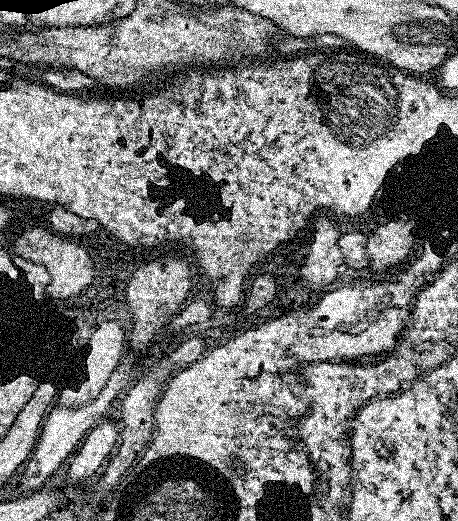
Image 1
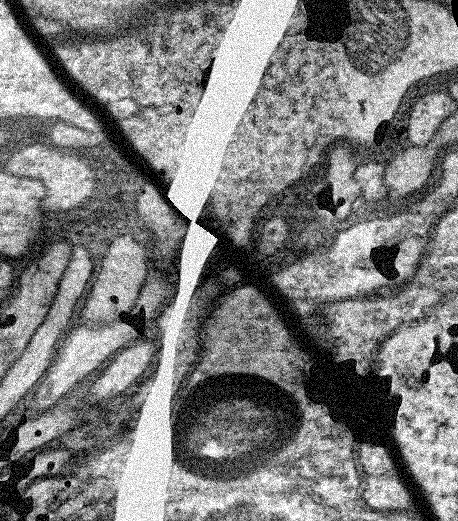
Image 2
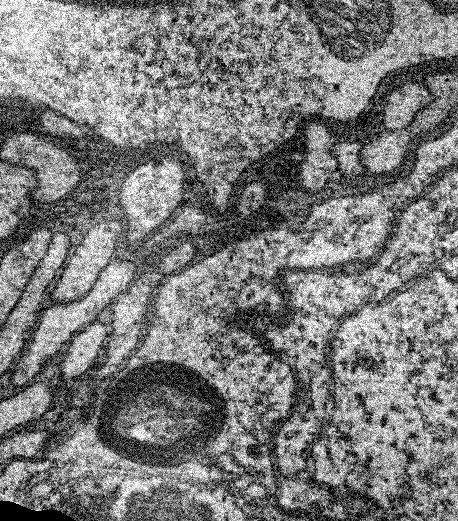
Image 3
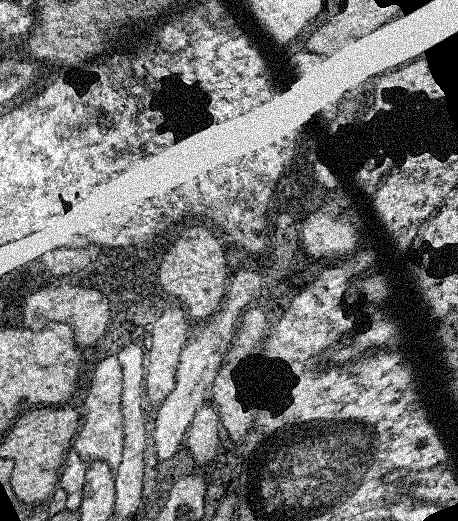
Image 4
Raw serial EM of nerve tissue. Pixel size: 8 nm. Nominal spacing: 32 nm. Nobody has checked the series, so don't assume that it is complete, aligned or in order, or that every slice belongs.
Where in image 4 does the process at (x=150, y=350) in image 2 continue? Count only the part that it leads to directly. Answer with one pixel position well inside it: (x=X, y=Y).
(x=203, y=440)

